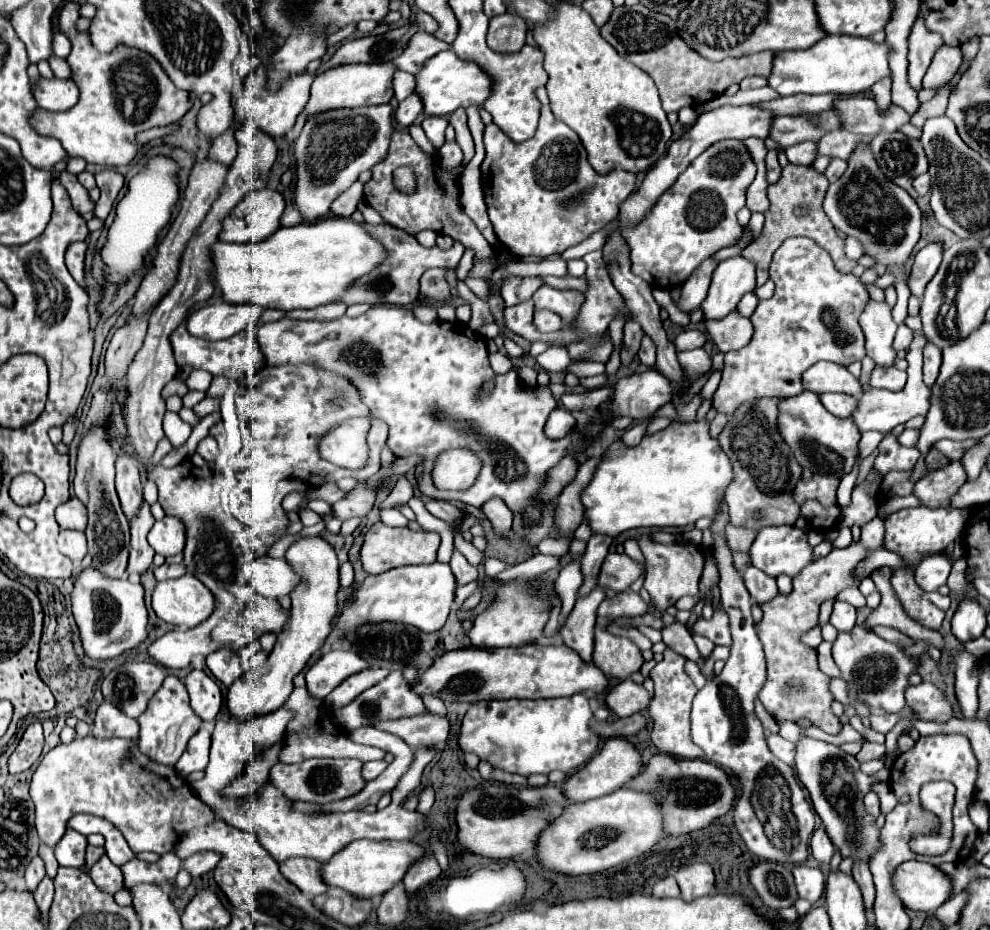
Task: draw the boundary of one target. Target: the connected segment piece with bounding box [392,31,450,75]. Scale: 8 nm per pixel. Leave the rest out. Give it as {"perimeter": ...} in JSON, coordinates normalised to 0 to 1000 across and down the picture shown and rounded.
{"perimeter":[[[422,33],[412,44],[408,55],[400,63],[396,63],[396,70],[418,81],[428,70],[430,63],[434,63],[436,59],[440,59],[440,57],[444,57],[448,53],[455,53],[453,48],[448,48],[448,44],[442,44],[440,40],[436,40],[430,33]]]}

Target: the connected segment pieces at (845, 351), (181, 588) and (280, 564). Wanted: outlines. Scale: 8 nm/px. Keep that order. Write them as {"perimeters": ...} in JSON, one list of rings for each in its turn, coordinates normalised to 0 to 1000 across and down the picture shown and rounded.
{"perimeters":[[[[800,255],[790,261],[790,266],[782,272],[778,285],[778,298],[784,304],[784,313],[780,322],[768,324],[758,345],[762,349],[762,360],[758,369],[745,377],[735,377],[731,384],[729,410],[721,423],[721,438],[725,444],[739,446],[741,440],[760,429],[768,427],[802,427],[810,420],[808,403],[826,388],[840,388],[857,395],[863,388],[871,388],[873,377],[873,358],[869,354],[867,341],[879,324],[875,306],[867,302],[863,296],[846,294],[838,274],[826,266],[816,255]]],[[[188,616],[182,623],[172,623],[158,629],[154,655],[172,672],[198,674],[216,659],[218,646],[214,635],[202,623]]],[[[261,599],[244,610],[246,620],[251,627],[259,633],[265,642],[281,642],[291,640],[295,635],[295,629],[301,627],[299,616],[291,610],[287,601],[273,601],[273,599]]]]}

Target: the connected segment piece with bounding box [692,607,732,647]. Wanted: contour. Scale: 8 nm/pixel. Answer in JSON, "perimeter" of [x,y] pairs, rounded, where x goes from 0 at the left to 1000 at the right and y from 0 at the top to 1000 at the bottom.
{"perimeter":[[[729,653],[721,655],[719,666],[705,666],[703,672],[699,674],[701,681],[715,685],[721,694],[733,694],[737,696],[737,674],[735,674],[735,661],[731,659]]]}

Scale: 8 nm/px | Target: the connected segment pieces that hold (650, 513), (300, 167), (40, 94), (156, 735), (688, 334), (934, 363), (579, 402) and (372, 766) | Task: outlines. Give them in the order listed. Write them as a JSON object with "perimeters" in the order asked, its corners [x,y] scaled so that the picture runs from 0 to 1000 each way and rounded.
{"perimeters":[[[[705,451],[701,455],[677,455],[673,461],[653,468],[642,481],[620,474],[586,534],[598,573],[624,577],[634,569],[691,567],[707,556],[721,556],[737,517],[739,502],[717,468],[717,453]]],[[[392,111],[331,119],[309,130],[297,154],[301,190],[297,201],[297,220],[307,231],[307,240],[331,231],[335,216],[347,208],[366,184],[374,182],[390,167],[396,141],[396,115]]],[[[42,81],[32,89],[32,102],[40,115],[51,119],[67,119],[79,106],[77,91],[71,85],[44,85]]],[[[170,724],[164,739],[152,752],[149,762],[139,771],[139,777],[141,777],[141,808],[145,808],[145,812],[149,812],[156,818],[176,823],[186,810],[190,795],[202,784],[206,775],[200,773],[198,767],[194,765],[190,743],[184,730]]],[[[689,356],[681,365],[683,377],[697,377],[697,375],[709,373],[711,369],[713,369],[713,358],[709,358],[709,356]]],[[[937,369],[933,373],[933,412],[937,416],[943,414],[945,405],[947,405],[947,399],[949,399],[949,392],[952,392],[949,375],[945,375],[941,369]]],[[[604,416],[600,420],[570,423],[566,431],[574,442],[594,442],[604,438],[606,433],[612,433],[616,429],[616,423],[618,423],[618,416]]],[[[372,818],[372,820],[368,820],[368,825],[366,825],[366,833],[368,833],[370,840],[376,840],[376,838],[380,838],[390,825],[392,825],[390,818]]]]}

